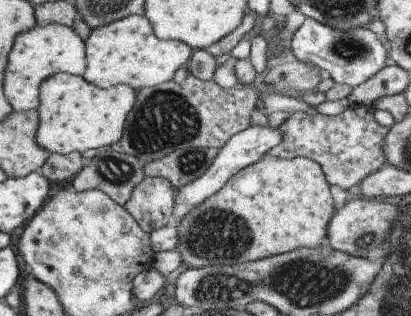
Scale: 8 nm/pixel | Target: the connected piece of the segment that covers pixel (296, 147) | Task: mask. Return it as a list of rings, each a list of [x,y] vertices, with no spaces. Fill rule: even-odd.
[[[362,105],[348,106],[337,115],[307,116],[305,112],[294,111],[278,128],[283,132],[283,139],[264,157],[309,158],[320,165],[325,181],[330,186],[334,184],[342,190],[358,184],[385,162],[381,142],[389,128],[380,126],[374,120],[373,110]]]

